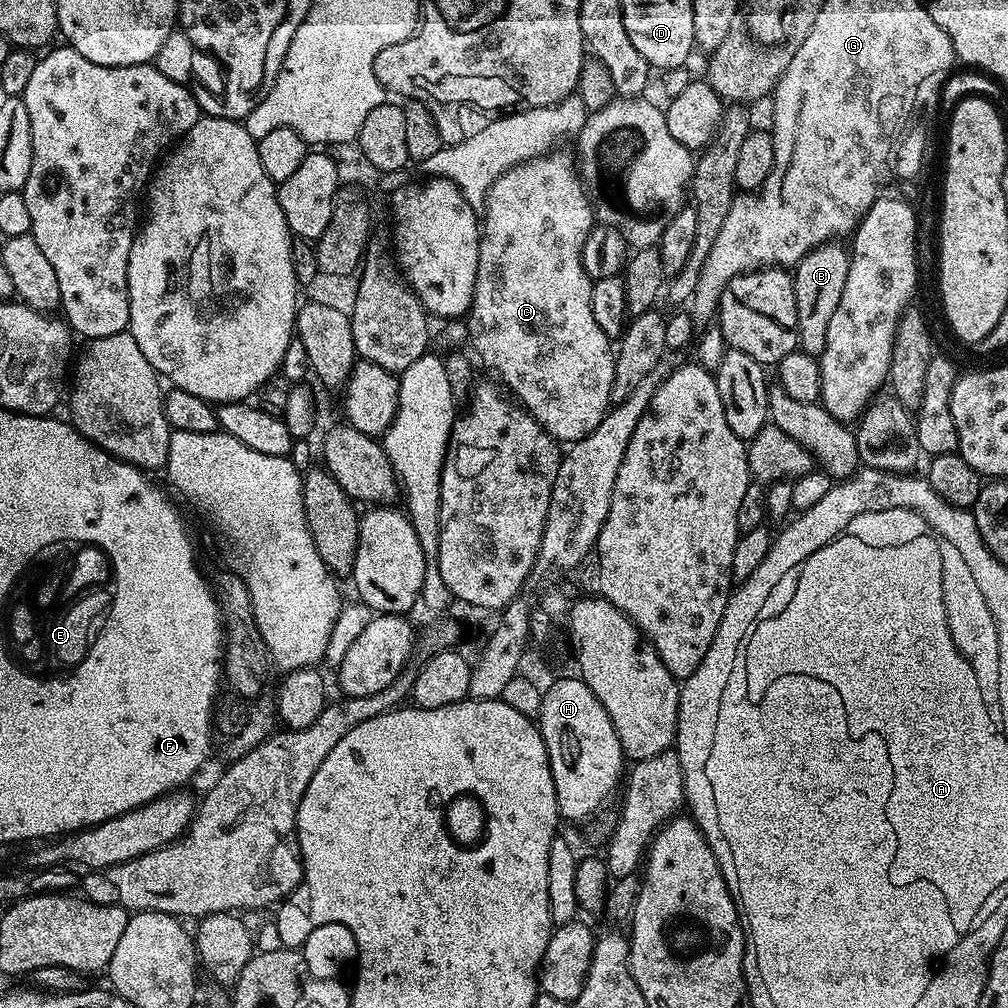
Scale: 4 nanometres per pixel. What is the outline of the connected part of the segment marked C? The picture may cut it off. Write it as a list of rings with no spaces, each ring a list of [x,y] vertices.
[[[553,150],[547,155],[536,156],[532,160],[525,160],[523,164],[514,165],[512,169],[506,170],[498,177],[488,189],[488,196],[482,207],[482,235],[480,238],[480,249],[478,250],[478,274],[476,285],[472,295],[472,307],[467,317],[468,340],[472,348],[501,376],[503,387],[528,412],[549,434],[558,442],[571,442],[586,438],[594,426],[602,422],[602,418],[608,412],[612,399],[612,383],[614,382],[614,366],[616,365],[616,354],[613,341],[602,334],[598,322],[594,322],[594,310],[590,306],[590,294],[592,293],[592,282],[582,266],[582,254],[584,243],[594,227],[594,205],[585,189],[583,180],[574,163],[573,153]]]

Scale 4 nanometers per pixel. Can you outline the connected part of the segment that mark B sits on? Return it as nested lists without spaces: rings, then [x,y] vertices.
[[[840,242],[819,244],[810,254],[806,254],[794,266],[791,273],[794,286],[794,302],[798,306],[799,351],[819,357],[826,346],[826,329],[830,326],[830,317],[838,302],[842,302],[842,289],[846,286],[846,274],[850,270],[849,249]]]

